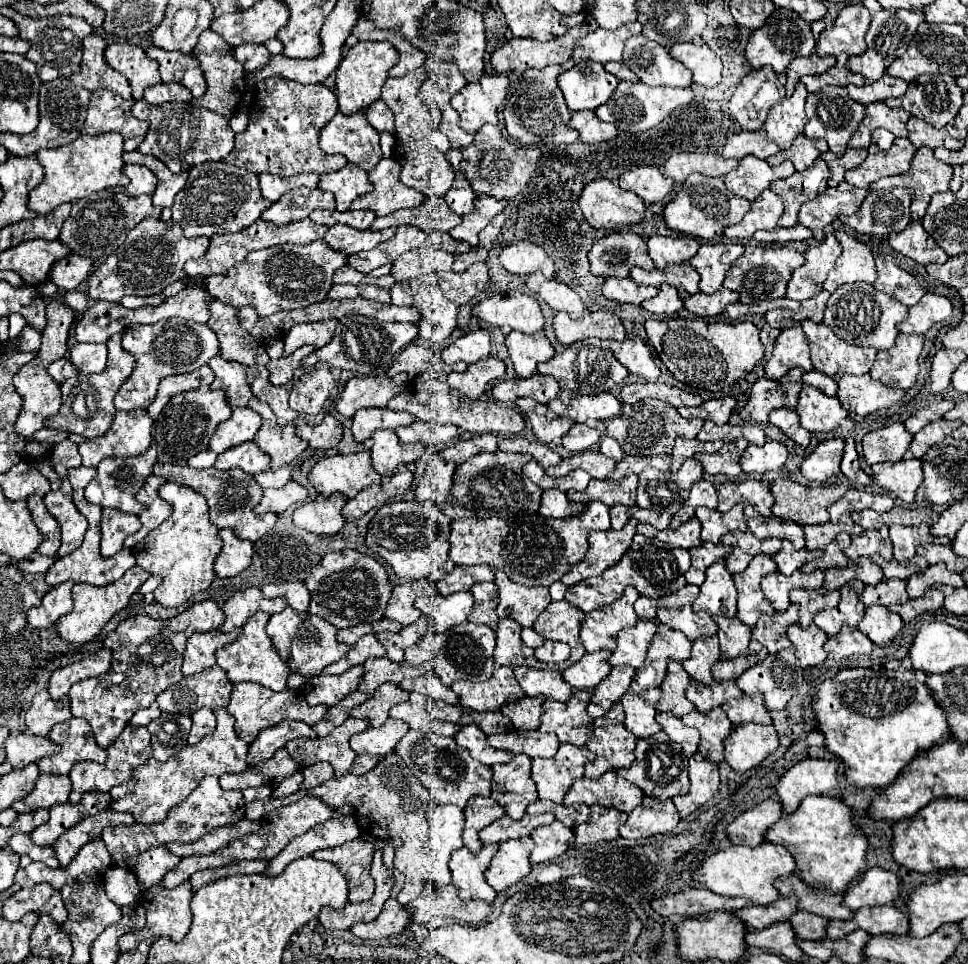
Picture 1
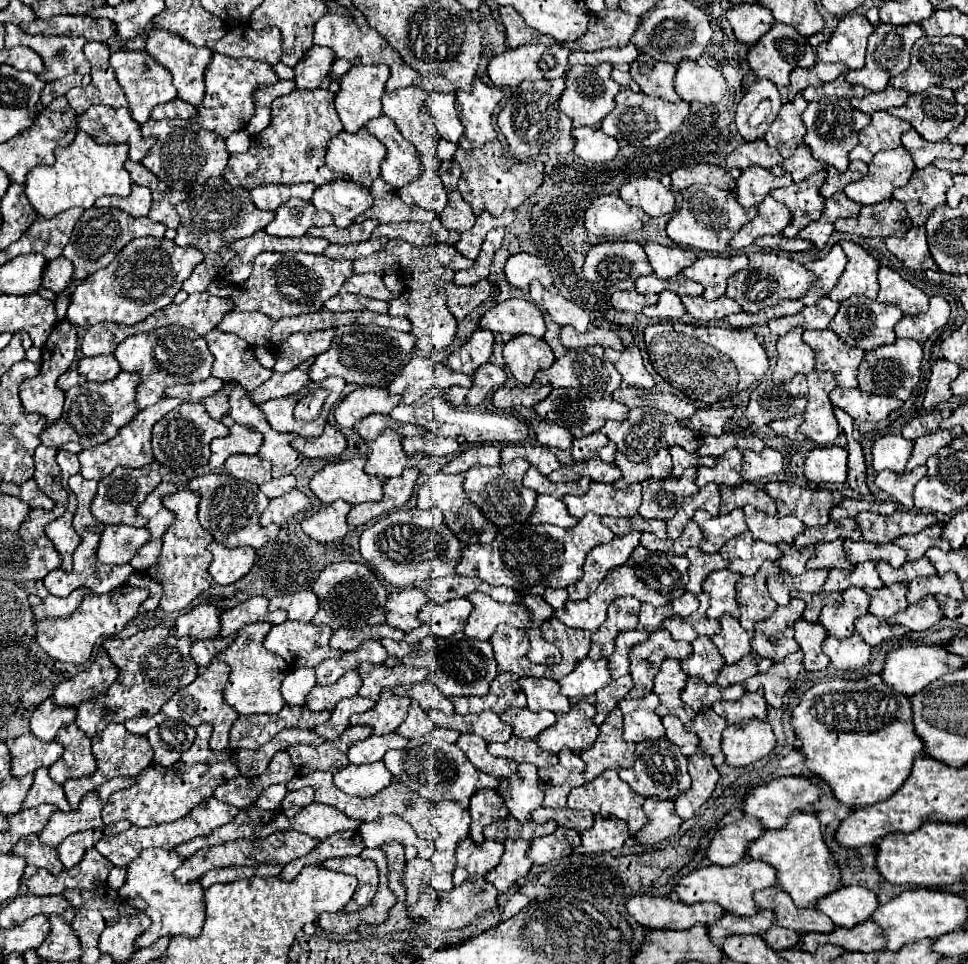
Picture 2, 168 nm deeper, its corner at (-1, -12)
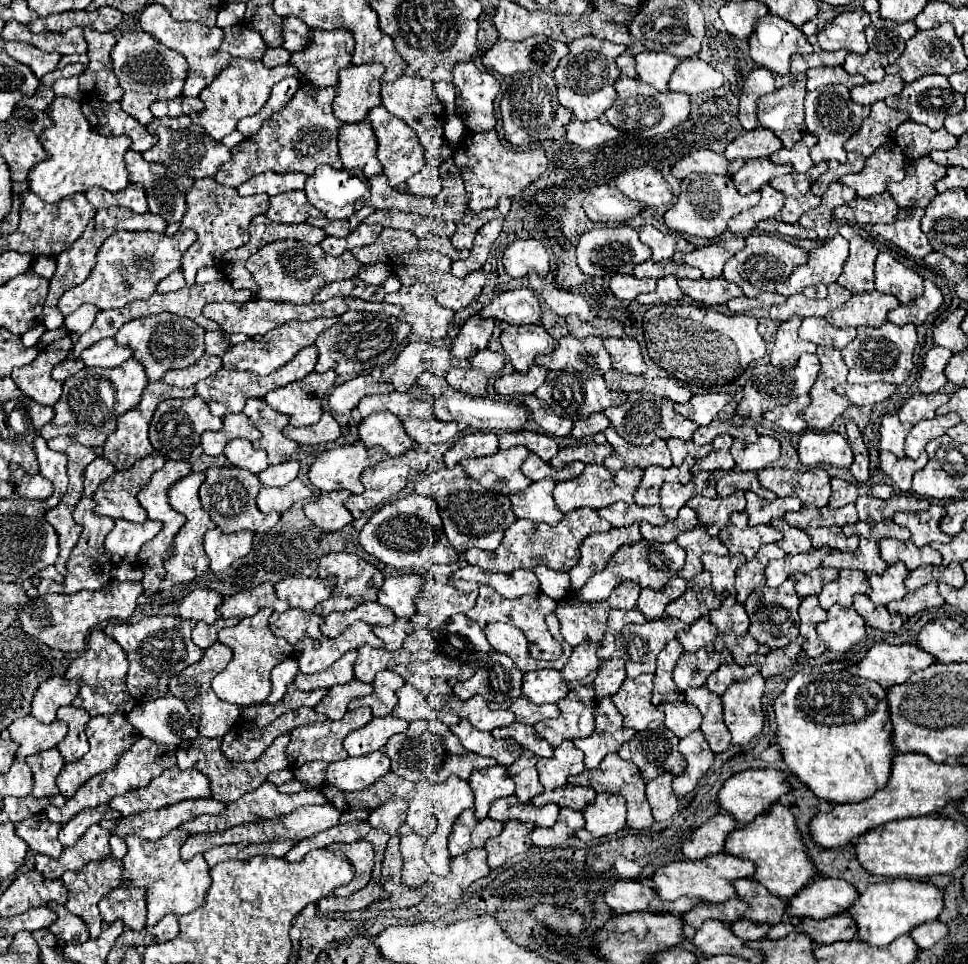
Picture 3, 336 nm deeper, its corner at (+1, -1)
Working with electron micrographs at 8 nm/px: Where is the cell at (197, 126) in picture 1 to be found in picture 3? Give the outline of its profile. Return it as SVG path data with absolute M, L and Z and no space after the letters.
M187 115L169 117L169 119L153 119L147 125L147 131L157 135L159 141L155 147L143 153L143 159L149 163L161 163L177 175L187 175L191 179L215 177L217 169L231 159L229 149L221 141L215 141L211 135L207 135L207 131L199 127L197 123L193 123Z

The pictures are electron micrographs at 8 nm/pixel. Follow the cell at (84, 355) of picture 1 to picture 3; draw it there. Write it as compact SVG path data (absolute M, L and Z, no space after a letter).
M103 339L81 353L81 359L87 367L119 367L129 357L129 347L119 347L115 339Z

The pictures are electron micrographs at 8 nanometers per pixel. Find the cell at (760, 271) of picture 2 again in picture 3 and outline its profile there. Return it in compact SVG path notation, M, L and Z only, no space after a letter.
M749 235L745 241L747 241L745 249L739 251L737 255L733 255L725 263L723 277L727 281L731 281L731 283L737 283L747 297L757 297L761 293L775 291L775 287L779 283L785 283L789 279L789 275L793 273L795 267L807 263L807 253L801 247L789 243L789 241L781 239L781 237L773 237L773 235Z

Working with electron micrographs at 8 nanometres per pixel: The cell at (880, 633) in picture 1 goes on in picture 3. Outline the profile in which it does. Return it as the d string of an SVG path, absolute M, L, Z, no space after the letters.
M857 595L853 599L853 609L865 619L865 623L879 631L899 631L905 618L899 614L891 614L883 605L875 605L867 595Z

